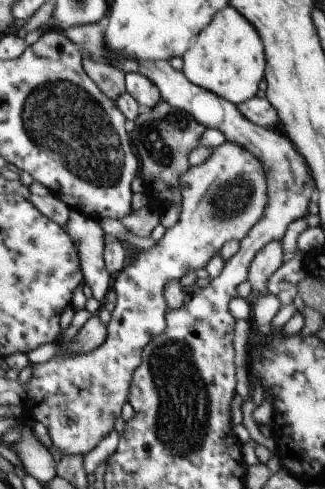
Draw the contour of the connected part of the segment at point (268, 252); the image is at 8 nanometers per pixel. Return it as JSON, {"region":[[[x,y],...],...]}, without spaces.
{"region":[[[281,240],[270,242],[260,252],[257,252],[257,258],[253,260],[247,280],[251,285],[251,293],[246,298],[249,304],[256,298],[260,298],[258,294],[264,296],[266,292],[269,292],[270,277],[282,266],[286,257],[286,253],[282,250]]]}

